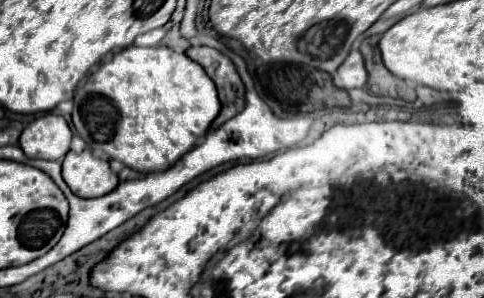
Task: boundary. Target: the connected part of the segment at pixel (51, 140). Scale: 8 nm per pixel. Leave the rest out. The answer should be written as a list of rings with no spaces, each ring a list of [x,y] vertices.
[[[44,114],[30,122],[20,134],[20,148],[28,158],[62,160],[70,150],[72,130],[62,116]]]

